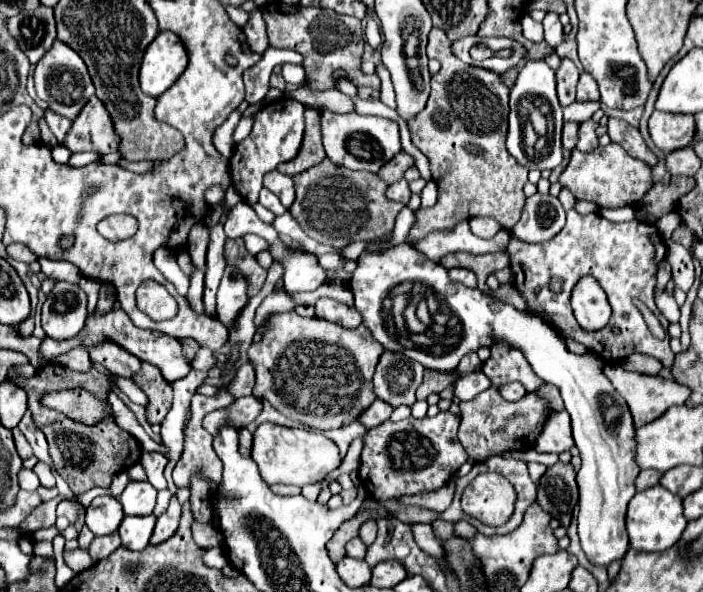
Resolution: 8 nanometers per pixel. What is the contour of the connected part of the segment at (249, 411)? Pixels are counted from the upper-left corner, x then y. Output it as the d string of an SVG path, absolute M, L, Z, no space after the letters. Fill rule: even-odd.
M249 395L249 397L235 399L231 405L223 407L223 409L215 409L207 415L207 431L215 437L215 435L219 435L221 427L241 429L241 427L253 423L259 413L261 413L261 401L257 397Z

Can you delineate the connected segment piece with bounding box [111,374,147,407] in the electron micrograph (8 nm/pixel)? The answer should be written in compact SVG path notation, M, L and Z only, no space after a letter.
M111 374L115 385L133 401L133 403L137 403L137 405L141 405L141 407L145 407L147 405L147 397L145 397L145 393L131 381L131 379L125 379L125 377L119 377L114 374Z

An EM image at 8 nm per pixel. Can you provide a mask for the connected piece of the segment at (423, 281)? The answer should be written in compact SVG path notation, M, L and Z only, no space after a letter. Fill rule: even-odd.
M407 243L393 245L383 251L361 253L349 287L355 295L355 307L363 317L363 325L391 353L401 353L421 363L425 369L449 373L459 365L461 357L475 353L479 347L507 343L509 347L519 349L525 355L539 379L559 387L565 409L571 415L573 439L583 461L577 473L577 519L581 547L587 559L593 565L601 567L607 567L613 561L621 561L625 557L629 549L625 513L629 501L635 495L633 481L639 473L639 467L631 461L631 453L635 451L635 427L627 403L623 401L623 397L619 397L619 393L603 373L603 359L589 351L583 355L569 351L559 333L537 315L519 311L495 295L487 295L479 289L469 289L465 285L453 283L447 277L447 269L443 265L433 263ZM415 287L421 289L417 293L423 293L425 299L437 299L439 315L435 313L433 321L437 323L437 317L443 315L443 323L439 323L441 331L425 331L415 335L405 327L403 311L409 305L409 297ZM615 407L619 415L615 415Z

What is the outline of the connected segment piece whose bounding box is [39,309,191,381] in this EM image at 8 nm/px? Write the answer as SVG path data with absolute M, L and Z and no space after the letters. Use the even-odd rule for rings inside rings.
M111 309L109 313L105 313L103 317L97 317L97 319L95 319L95 315L89 315L83 331L79 333L79 337L75 337L71 341L51 341L49 337L45 337L41 341L39 351L45 357L45 361L53 361L57 355L67 353L71 347L75 347L79 343L85 343L87 349L91 349L95 345L95 339L111 339L111 341L119 343L121 347L125 347L135 357L139 357L141 361L157 365L167 381L177 381L177 379L185 377L191 371L191 365L185 363L185 359L181 355L181 343L175 337L169 337L169 335L165 335L161 331L151 331L151 329L139 329L139 327L135 327L133 321L129 319L129 315L123 309Z

